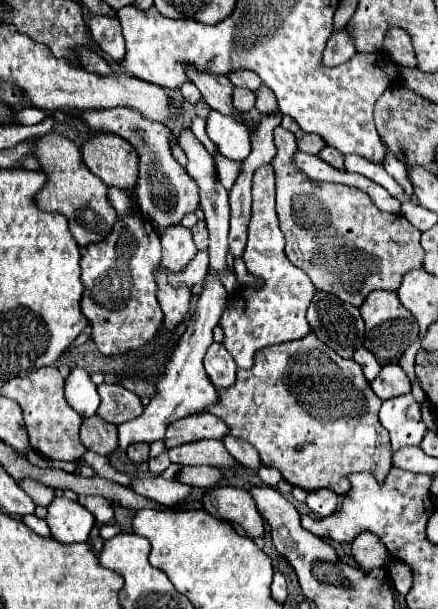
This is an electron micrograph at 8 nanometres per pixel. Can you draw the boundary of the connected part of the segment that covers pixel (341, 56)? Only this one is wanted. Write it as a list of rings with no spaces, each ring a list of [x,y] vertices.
[[[347,26],[341,28],[341,30],[335,30],[331,34],[331,38],[327,40],[327,48],[325,48],[325,66],[337,66],[337,64],[343,64],[347,62],[353,54],[357,52],[355,44],[353,44],[353,36],[349,36],[349,30]]]

